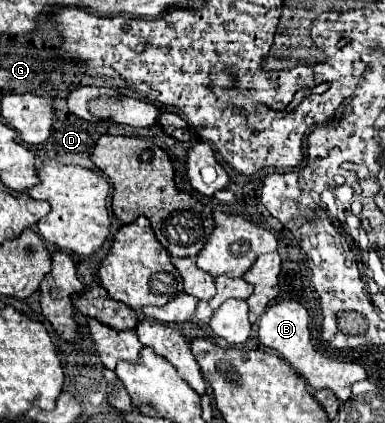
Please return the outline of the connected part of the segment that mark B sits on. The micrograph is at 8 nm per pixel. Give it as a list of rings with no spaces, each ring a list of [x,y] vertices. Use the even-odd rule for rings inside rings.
[[[279,301],[271,305],[263,317],[259,319],[259,341],[281,353],[281,357],[293,367],[293,371],[303,377],[313,389],[331,389],[341,401],[351,397],[351,387],[357,381],[367,379],[367,371],[359,363],[347,363],[347,361],[333,361],[331,357],[321,355],[309,335],[309,311],[299,301]]]

